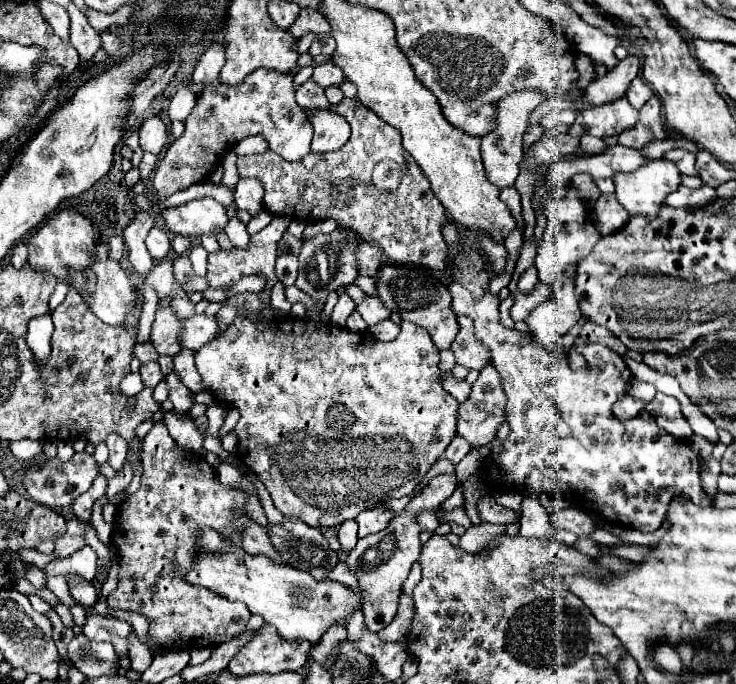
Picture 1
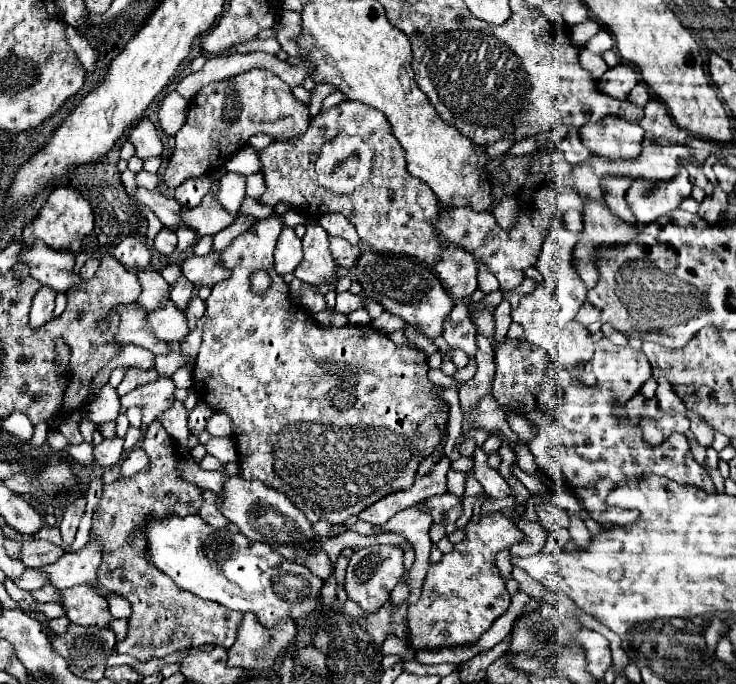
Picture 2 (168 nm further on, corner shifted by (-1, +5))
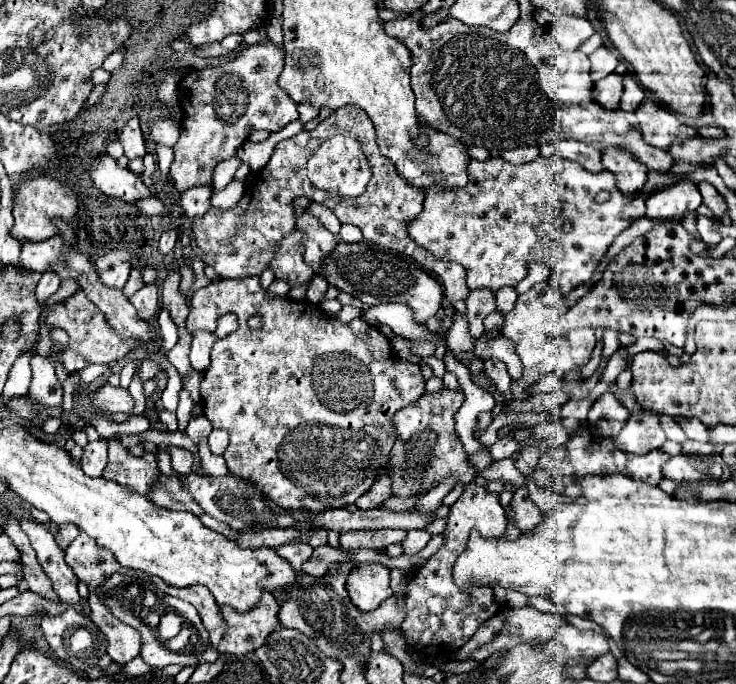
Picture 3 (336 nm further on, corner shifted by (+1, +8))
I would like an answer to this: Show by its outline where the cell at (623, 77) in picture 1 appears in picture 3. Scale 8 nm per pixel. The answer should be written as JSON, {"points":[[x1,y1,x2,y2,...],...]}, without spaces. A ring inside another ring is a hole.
{"points":[[609,74,609,76,601,78,599,82,595,82,595,88,593,88,595,102,599,102,603,108,609,108,609,110,617,108,619,100,621,100,621,94,623,94,621,80,623,80,623,76]]}

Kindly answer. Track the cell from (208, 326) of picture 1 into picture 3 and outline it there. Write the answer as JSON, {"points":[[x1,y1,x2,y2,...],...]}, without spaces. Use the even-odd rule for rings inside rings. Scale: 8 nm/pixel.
{"points":[[147,284,139,292,129,296,129,302,137,308,139,316,147,322,151,322,155,318,155,314,159,312,159,302,157,300,159,300,159,294,157,294,157,288,153,284]]}

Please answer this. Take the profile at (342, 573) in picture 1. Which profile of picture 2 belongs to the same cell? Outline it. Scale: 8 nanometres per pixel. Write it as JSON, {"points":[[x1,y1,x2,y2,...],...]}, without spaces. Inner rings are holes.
{"points":[[321,551,319,555,311,555,311,559,307,559,305,565,311,569,313,575,317,575,321,579,329,579,331,573,333,573,333,565,331,565,331,561,329,561,325,551]]}

